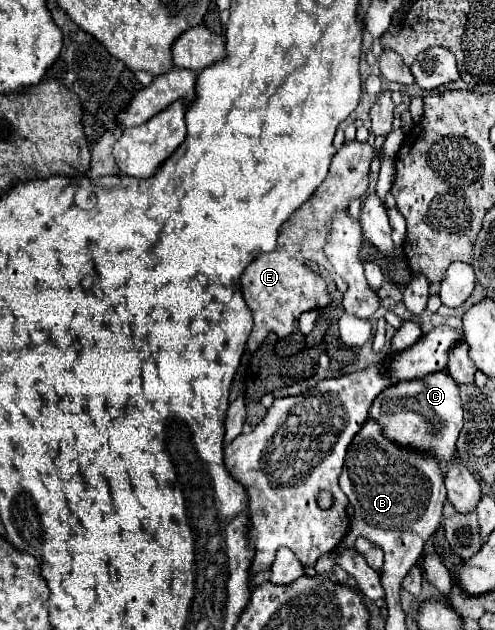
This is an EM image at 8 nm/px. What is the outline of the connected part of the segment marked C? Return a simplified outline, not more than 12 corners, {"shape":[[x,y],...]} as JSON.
{"shape":[[447,371],[379,393],[387,439],[449,463],[463,427]]}

